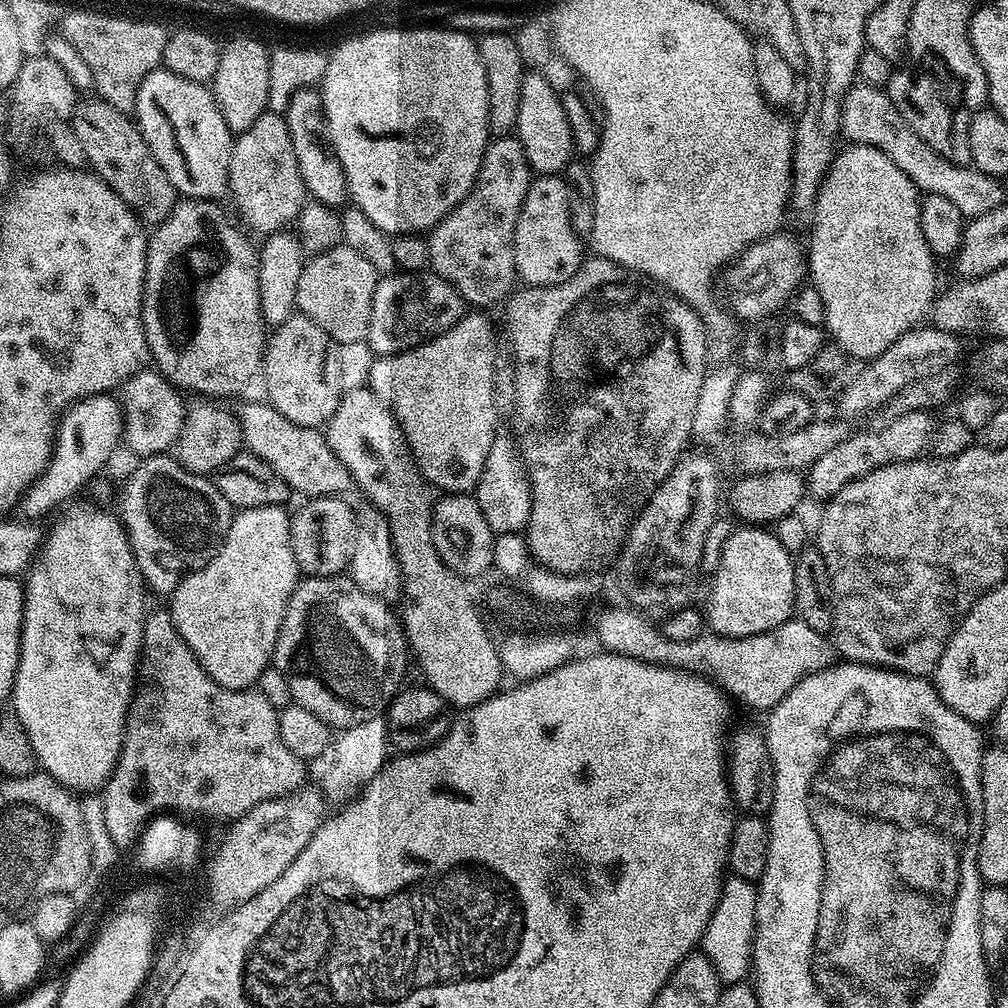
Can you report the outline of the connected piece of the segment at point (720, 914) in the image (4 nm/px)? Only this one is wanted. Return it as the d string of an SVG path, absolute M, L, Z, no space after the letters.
M729 875L720 888L720 897L710 922L704 928L702 952L714 966L721 985L739 984L749 979L752 937L756 934L756 889L753 881Z

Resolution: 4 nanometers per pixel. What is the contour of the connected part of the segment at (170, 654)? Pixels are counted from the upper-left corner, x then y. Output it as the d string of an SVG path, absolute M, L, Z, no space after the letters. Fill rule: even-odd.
M167 607L156 608L144 617L144 629L142 630L142 646L140 647L140 663L138 665L138 683L134 689L132 705L128 707L128 721L124 724L124 745L120 756L116 759L116 769L108 777L103 789L104 814L106 816L106 830L110 838L116 843L117 849L133 847L134 841L141 835L153 817L161 814L179 814L181 817L205 816L208 820L224 820L231 822L244 816L251 808L258 806L267 800L282 798L292 792L297 792L305 787L304 780L305 761L299 760L293 752L286 750L286 742L282 742L280 733L280 718L278 710L270 706L270 702L259 690L252 688L223 688L214 678L210 678L204 672L204 667L198 662L198 658L186 646L186 642L176 633L176 627L172 621L172 613Z

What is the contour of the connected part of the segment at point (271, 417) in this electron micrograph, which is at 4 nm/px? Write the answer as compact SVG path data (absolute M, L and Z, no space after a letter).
M246 402L235 409L243 432L245 449L265 461L288 484L291 491L306 498L341 495L353 487L352 475L329 448L327 437L319 430L300 427L278 414L267 402Z

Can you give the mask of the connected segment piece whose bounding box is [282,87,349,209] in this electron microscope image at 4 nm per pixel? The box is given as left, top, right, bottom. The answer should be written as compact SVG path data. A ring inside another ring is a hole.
M315 87L299 88L282 115L290 130L290 142L294 142L294 158L298 158L298 170L302 174L305 193L313 201L339 209L349 199L348 187L342 166L324 137L324 107L319 91Z

